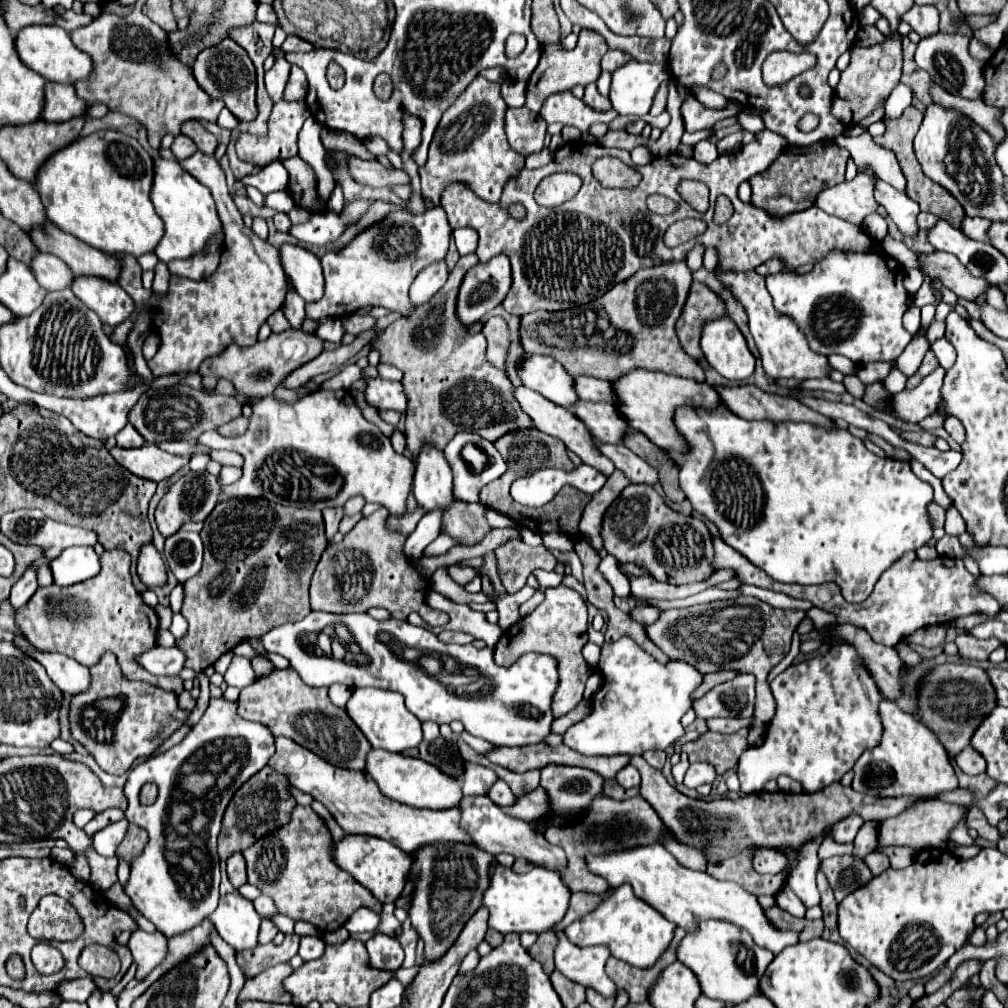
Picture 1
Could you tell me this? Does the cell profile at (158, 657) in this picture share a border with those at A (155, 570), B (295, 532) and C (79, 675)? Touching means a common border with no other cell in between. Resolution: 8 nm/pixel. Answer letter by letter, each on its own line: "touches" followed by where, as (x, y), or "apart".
A: apart
B: touches (183, 653)
C: apart

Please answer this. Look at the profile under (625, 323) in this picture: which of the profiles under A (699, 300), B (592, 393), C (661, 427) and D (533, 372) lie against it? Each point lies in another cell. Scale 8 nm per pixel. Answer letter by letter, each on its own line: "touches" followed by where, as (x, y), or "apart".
A: touches (675, 327)
B: touches (594, 377)
C: touches (660, 371)
D: touches (552, 358)

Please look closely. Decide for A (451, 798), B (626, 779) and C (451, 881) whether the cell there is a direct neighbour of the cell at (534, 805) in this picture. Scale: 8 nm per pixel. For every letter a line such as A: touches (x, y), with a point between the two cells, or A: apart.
A: apart
B: apart
C: apart

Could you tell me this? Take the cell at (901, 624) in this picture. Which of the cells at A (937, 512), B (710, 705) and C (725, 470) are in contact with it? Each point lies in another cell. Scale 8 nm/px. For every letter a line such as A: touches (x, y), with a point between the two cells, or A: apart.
A: apart
B: apart
C: touches (815, 583)

